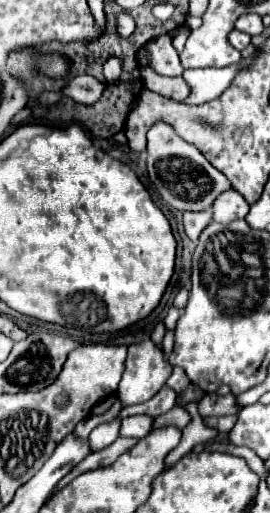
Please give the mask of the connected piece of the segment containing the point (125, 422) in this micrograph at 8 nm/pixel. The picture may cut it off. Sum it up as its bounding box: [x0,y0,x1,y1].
[120,415,154,439]

